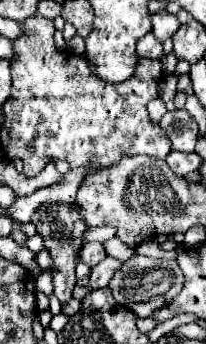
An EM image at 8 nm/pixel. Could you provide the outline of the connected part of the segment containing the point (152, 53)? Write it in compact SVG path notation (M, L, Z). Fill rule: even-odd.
M148 33L138 41L138 55L146 59L162 59L162 43L152 33Z

